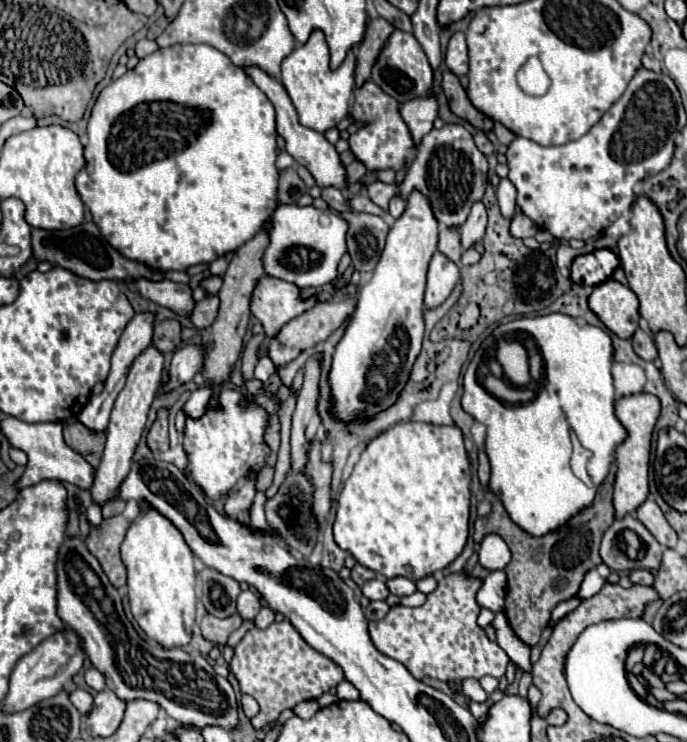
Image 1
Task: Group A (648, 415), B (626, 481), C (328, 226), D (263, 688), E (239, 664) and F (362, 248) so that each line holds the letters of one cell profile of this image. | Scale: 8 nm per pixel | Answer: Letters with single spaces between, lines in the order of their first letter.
A B
C
D E
F

